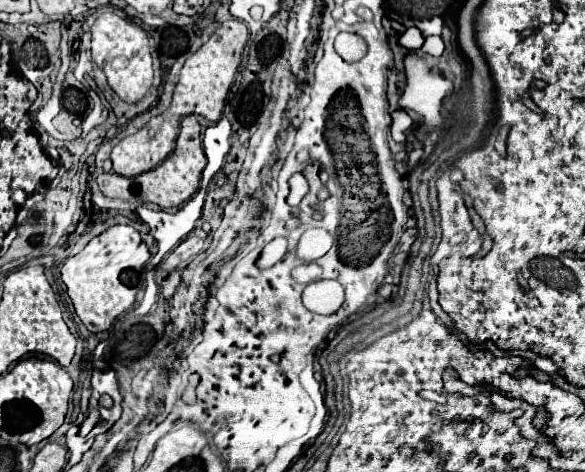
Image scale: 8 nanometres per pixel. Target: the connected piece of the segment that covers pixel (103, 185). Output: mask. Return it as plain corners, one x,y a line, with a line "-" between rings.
186,115
180,121
180,135
176,139
176,147
164,163
160,163
158,167
154,167
142,175
130,177
130,179
124,175
118,175
118,173
100,173
100,175
96,175
96,183
106,197
116,197
116,199
124,199
124,201
126,199
150,201
150,203
160,205
162,209
178,207
180,203
188,201
188,197
192,197
192,193
196,193
204,167
206,167
206,155
202,149
202,127
200,127
196,115

